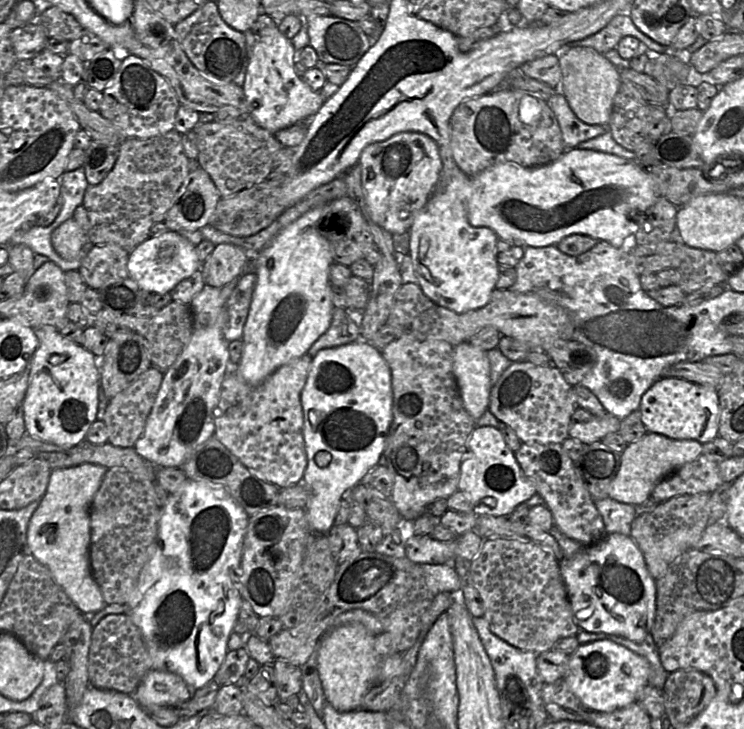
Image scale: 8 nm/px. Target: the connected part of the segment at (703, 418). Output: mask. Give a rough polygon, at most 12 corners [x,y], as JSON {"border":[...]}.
{"border":[[661,377],[639,411],[648,433],[718,436],[718,389]]}

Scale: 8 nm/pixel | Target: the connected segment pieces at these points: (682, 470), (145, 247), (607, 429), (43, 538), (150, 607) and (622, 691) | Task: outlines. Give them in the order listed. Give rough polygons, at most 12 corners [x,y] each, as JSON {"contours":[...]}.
{"contours":[[[701,453],[660,481],[649,499],[711,494],[723,482]],[[171,230],[129,253],[142,291],[170,293],[201,266],[196,247]],[[577,407],[569,436],[582,444],[620,429],[610,413],[596,416]],[[53,469],[30,553],[83,614],[106,606],[91,571],[90,506],[107,470]],[[186,479],[126,604],[151,669],[214,680],[249,517]],[[614,642],[581,644],[563,680],[587,710],[637,702],[646,659]]]}

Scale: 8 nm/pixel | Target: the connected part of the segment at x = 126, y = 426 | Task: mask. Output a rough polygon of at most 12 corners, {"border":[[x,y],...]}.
{"border":[[151,366],[109,400],[108,442],[130,448],[163,381]]}

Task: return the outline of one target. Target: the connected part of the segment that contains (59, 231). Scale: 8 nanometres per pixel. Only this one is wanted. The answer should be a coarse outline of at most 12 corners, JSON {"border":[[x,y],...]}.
{"border":[[74,218],[51,234],[53,248],[65,260],[76,258],[87,241]]}

